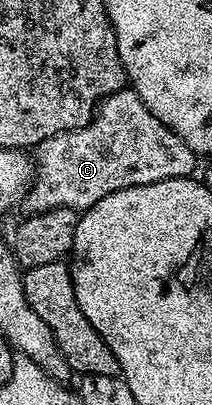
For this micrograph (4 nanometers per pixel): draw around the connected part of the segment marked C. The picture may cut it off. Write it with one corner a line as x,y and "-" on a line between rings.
122,87
118,93
104,98
97,106
91,123
82,129
72,129
40,141
35,146
35,176
25,194
23,205
29,208
30,214
42,213
48,209
75,209
84,211
91,208
99,199
111,195
115,191
123,191
127,187
139,187
147,183
159,183
172,177
187,177
194,171
195,154
171,132
167,126
139,99
132,87

